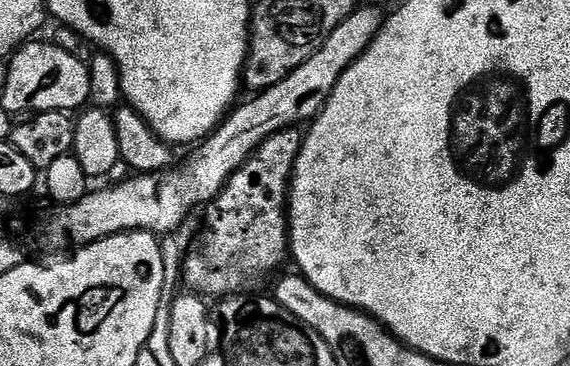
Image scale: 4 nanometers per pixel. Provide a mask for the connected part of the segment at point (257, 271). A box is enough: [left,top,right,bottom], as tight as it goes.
[182,128,303,298]

